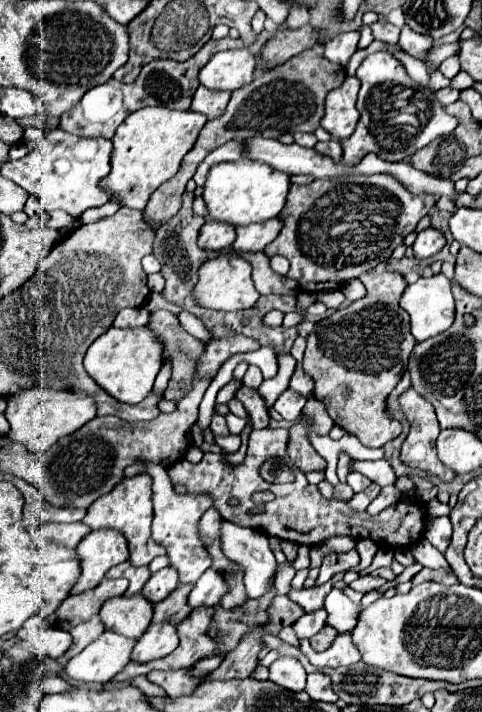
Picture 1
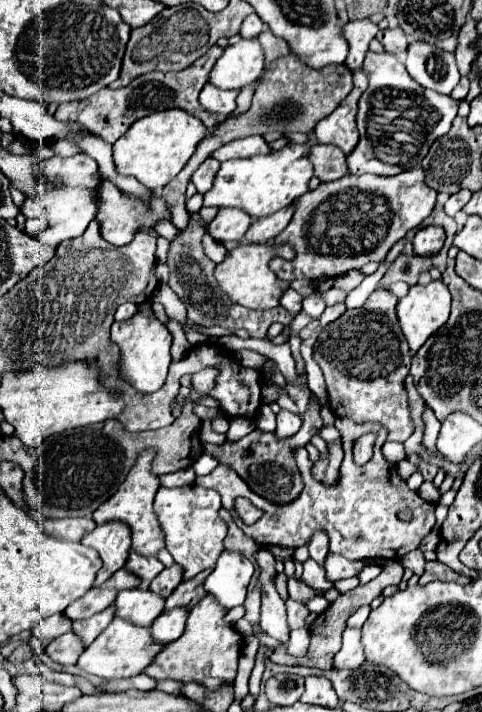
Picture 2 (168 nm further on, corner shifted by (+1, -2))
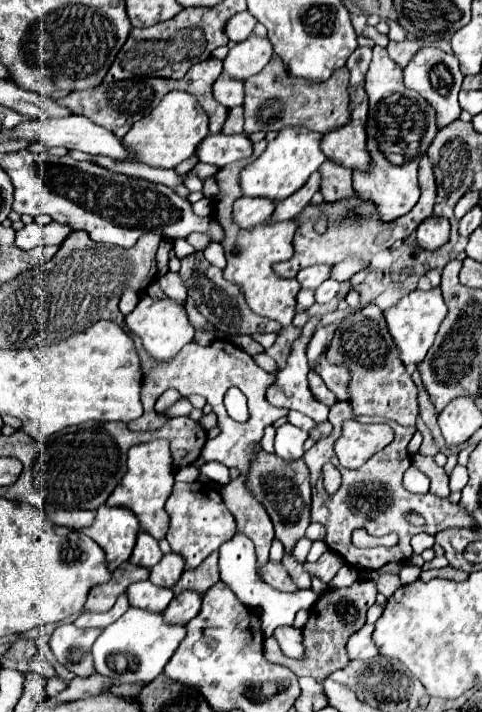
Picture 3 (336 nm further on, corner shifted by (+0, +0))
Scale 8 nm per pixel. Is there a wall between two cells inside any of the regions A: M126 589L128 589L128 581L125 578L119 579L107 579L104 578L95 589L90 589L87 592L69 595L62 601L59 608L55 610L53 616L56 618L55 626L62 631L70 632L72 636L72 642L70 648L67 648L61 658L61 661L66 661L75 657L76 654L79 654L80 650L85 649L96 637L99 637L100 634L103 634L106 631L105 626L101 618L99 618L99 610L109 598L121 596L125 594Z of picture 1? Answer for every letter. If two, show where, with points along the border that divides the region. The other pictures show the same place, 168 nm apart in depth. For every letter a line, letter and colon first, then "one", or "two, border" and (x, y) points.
A: two, border (97, 615), (94, 614), (87, 620), (77, 624), (70, 632)

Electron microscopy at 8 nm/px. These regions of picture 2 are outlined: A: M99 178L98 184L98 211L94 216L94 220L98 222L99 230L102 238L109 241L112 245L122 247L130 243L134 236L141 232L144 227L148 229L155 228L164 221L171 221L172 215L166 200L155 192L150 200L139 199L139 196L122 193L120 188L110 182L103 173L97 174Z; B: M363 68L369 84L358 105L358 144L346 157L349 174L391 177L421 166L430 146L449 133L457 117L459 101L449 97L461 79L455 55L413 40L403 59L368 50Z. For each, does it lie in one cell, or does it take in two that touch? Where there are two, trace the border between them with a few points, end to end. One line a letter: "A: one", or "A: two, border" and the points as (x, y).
A: one
B: two, border (403, 58), (405, 68), (411, 78), (425, 88), (448, 95)

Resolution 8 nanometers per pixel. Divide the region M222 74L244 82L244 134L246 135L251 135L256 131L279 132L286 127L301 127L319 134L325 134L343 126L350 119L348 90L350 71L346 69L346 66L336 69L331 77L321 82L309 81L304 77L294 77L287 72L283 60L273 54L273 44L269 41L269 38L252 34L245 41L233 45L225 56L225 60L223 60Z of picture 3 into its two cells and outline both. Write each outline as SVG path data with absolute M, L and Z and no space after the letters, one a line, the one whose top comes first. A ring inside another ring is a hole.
M250 35L245 41L236 43L223 60L222 74L245 82L262 71L273 56L273 44L269 38Z
M273 54L261 72L244 82L244 134L256 131L282 131L286 127L301 127L325 134L343 126L350 119L350 71L346 66L336 69L325 81L309 81L287 72L283 60Z

